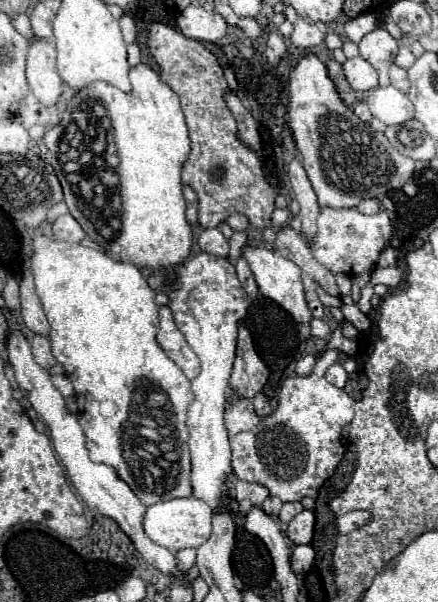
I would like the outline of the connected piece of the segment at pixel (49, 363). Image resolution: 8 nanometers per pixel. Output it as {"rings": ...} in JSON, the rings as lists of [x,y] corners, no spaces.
{"rings":[[[36,334],[36,336],[32,338],[32,354],[34,354],[34,360],[36,360],[44,370],[50,370],[50,368],[56,364],[56,360],[54,360],[54,356],[52,356],[52,352],[50,352],[50,340],[48,340],[46,336]]]}

